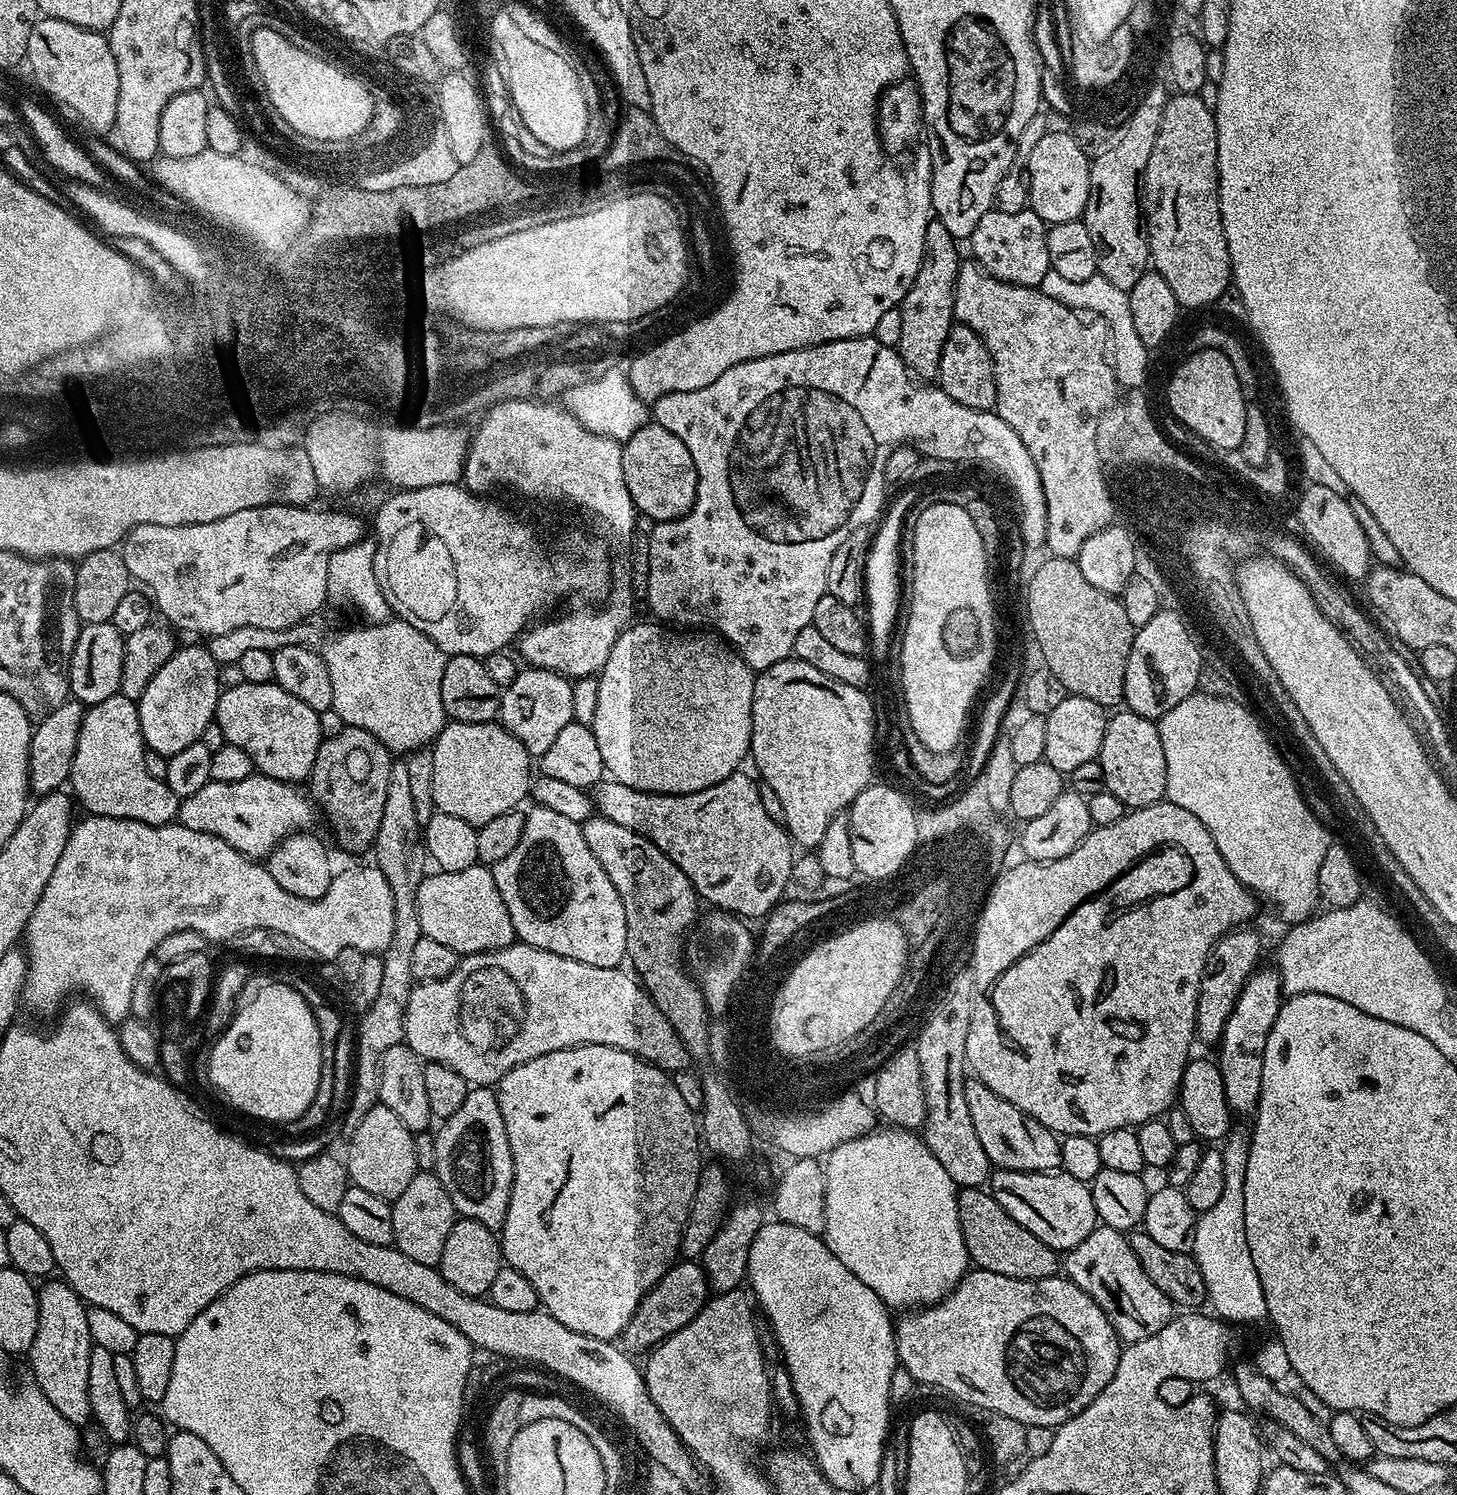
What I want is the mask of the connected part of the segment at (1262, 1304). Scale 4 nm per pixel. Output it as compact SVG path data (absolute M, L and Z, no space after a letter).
M1233 1127L1224 1137L1220 1153L1226 1173L1225 1190L1215 1206L1199 1213L1194 1230L1194 1246L1191 1255L1195 1256L1206 1286L1207 1303L1211 1311L1229 1325L1256 1324L1268 1320L1266 1294L1262 1294L1262 1282L1258 1282L1258 1270L1254 1270L1254 1258L1250 1258L1250 1246L1246 1242L1246 1162L1252 1141L1249 1129Z

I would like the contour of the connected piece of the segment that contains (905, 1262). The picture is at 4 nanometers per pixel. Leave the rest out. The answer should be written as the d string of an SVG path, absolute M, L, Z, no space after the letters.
M889 1126L840 1144L826 1156L825 1226L822 1239L889 1309L919 1310L945 1300L969 1271L968 1251L958 1222L958 1186L919 1135Z

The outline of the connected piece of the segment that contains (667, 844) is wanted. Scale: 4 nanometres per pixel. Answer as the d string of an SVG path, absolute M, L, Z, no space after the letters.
M737 770L732 775L726 777L722 782L712 784L708 788L703 788L697 792L683 792L682 794L670 794L669 792L639 792L636 788L626 786L622 782L605 778L599 780L597 784L593 784L590 789L592 797L593 809L599 815L605 816L610 822L618 822L618 826L626 826L626 830L634 830L634 834L642 834L642 838L646 838L650 842L654 842L654 846L658 846L658 850L662 850L662 854L666 854L670 858L670 862L674 862L674 866L678 866L678 870L682 870L682 874L686 874L686 878L690 878L690 882L694 886L697 897L701 901L709 900L713 909L722 912L731 912L732 915L741 918L749 918L748 916L757 916L763 918L772 911L772 907L779 904L785 899L788 886L792 880L792 865L794 861L794 845L788 829L783 824L779 824L766 814L765 807L762 806L762 799L759 798L759 790L757 781L744 773L744 770Z

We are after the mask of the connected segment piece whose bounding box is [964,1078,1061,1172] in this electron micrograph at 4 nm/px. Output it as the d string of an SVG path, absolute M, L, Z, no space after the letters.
M975 1078L964 1081L966 1107L970 1109L970 1118L974 1121L974 1130L978 1133L978 1142L986 1150L986 1158L993 1169L1022 1170L1023 1172L1054 1172L1060 1168L1061 1137L1051 1132L1042 1122L1030 1118L1014 1102L998 1098L990 1086Z

